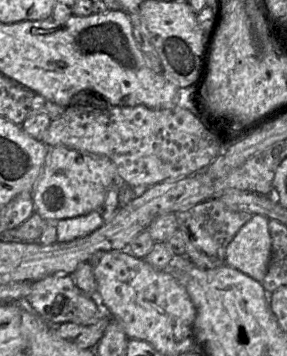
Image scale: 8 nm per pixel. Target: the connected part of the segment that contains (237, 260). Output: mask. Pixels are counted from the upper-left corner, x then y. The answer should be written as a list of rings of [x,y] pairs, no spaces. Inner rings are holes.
[[[255,214],[243,225],[228,244],[224,263],[262,282],[271,257],[269,219]]]

